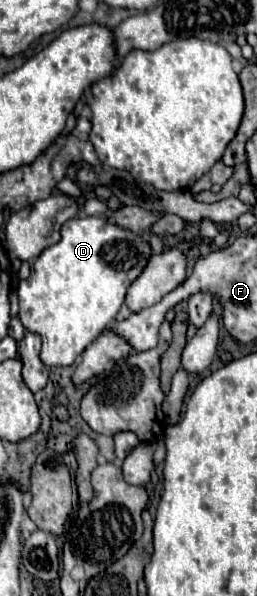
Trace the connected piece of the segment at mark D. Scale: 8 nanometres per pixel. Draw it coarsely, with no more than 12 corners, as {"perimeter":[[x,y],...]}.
{"perimeter":[[77,216],[19,282],[41,362],[69,366],[151,256]]}

